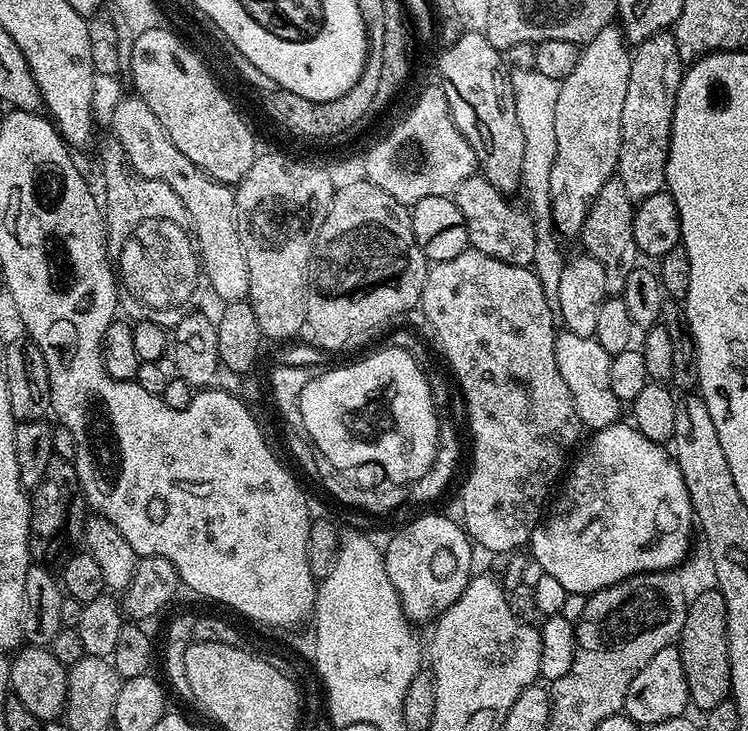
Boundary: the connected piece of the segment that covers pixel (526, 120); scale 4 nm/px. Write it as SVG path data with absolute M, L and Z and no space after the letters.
M536 67L530 70L511 69L514 107L518 109L518 123L522 126L524 153L522 154L522 174L520 182L522 192L528 195L527 207L536 223L536 246L534 262L530 266L540 280L546 294L546 302L552 313L559 313L559 282L561 281L566 256L556 249L558 233L552 224L552 203L550 202L550 170L554 166L554 153L558 150L558 141L554 138L554 105L558 103L560 81L538 74Z

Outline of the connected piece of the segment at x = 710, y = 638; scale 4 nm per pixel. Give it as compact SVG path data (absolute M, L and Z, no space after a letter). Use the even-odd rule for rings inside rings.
M709 586L705 592L693 595L689 599L686 618L682 622L682 630L678 637L678 647L682 658L682 670L688 683L691 707L701 708L701 713L707 714L711 708L732 695L726 598L722 598L719 588Z

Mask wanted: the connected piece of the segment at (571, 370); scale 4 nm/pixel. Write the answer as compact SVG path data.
M567 330L556 333L554 354L558 362L558 374L566 381L570 398L574 398L574 410L581 425L588 430L599 430L621 419L622 401L610 390L610 362L612 357L593 337L583 337Z

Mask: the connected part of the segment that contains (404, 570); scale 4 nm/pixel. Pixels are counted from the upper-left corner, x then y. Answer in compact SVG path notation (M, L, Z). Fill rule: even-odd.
M420 516L417 520L410 521L401 532L393 534L388 548L383 549L384 565L390 582L398 594L402 610L408 615L409 620L435 621L437 616L441 616L460 597L462 590L466 590L469 580L474 575L472 551L474 545L469 540L468 533L457 521L455 524L448 516Z

